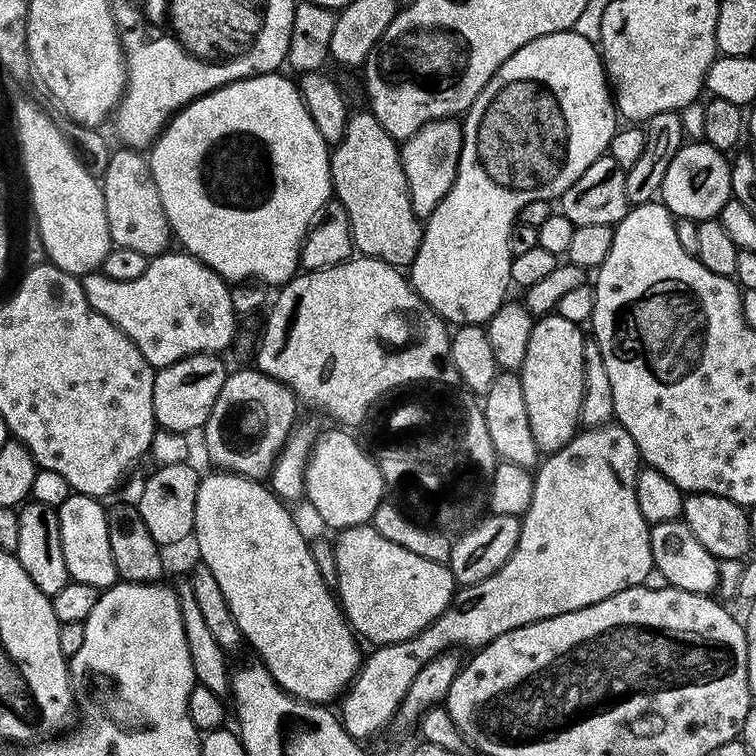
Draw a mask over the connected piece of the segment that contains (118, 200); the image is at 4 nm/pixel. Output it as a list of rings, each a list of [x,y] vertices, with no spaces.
[[[120,146],[109,155],[108,165],[102,177],[106,222],[110,226],[110,238],[117,248],[136,250],[151,258],[169,251],[168,240],[173,239],[166,210],[162,210],[162,198],[158,198],[158,186],[154,186],[154,174],[143,151]]]

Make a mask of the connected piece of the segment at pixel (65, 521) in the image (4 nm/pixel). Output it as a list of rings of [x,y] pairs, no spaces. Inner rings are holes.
[[[69,494],[59,506],[62,558],[66,558],[69,580],[86,582],[98,589],[111,588],[118,577],[114,558],[110,555],[110,534],[106,534],[106,508],[95,496]]]

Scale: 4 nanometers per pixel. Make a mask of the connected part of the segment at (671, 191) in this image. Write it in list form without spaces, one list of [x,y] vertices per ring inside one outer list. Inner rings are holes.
[[[688,142],[674,154],[674,162],[666,169],[666,178],[660,187],[662,203],[672,211],[673,217],[690,218],[697,222],[719,217],[722,206],[732,199],[729,157],[714,146],[703,142]]]

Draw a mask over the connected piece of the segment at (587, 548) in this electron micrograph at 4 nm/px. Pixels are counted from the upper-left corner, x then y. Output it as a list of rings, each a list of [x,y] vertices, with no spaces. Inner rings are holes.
[[[609,422],[603,426],[585,427],[583,430],[577,431],[576,435],[572,437],[572,440],[566,447],[558,449],[557,452],[545,455],[539,461],[538,467],[534,472],[532,482],[534,494],[532,495],[530,506],[525,510],[521,519],[518,546],[514,546],[514,554],[510,554],[507,562],[494,574],[490,574],[490,578],[486,578],[482,582],[463,585],[453,595],[452,601],[446,606],[446,610],[442,614],[438,614],[438,618],[433,624],[426,626],[426,630],[414,634],[414,638],[410,638],[409,640],[373,647],[371,649],[373,652],[369,656],[367,653],[363,657],[360,671],[356,674],[356,679],[348,685],[341,699],[341,702],[343,701],[342,710],[340,709],[341,723],[347,732],[357,740],[363,740],[363,738],[374,735],[391,716],[393,719],[399,713],[400,704],[406,696],[406,690],[410,690],[410,682],[414,682],[414,674],[418,674],[418,670],[422,670],[422,666],[426,666],[426,662],[438,658],[446,651],[461,650],[460,648],[479,650],[484,645],[489,644],[494,638],[498,638],[515,628],[526,626],[530,622],[538,622],[539,620],[545,620],[558,614],[570,614],[574,610],[582,610],[586,606],[594,606],[594,602],[602,602],[602,598],[610,598],[610,594],[618,594],[627,588],[641,587],[646,578],[646,574],[650,574],[650,570],[652,569],[650,526],[646,522],[646,518],[642,518],[642,510],[638,510],[638,498],[636,497],[636,476],[640,472],[641,467],[640,451],[638,450],[638,446],[634,446],[634,438],[630,438],[630,434],[626,434],[623,426],[615,422]]]

